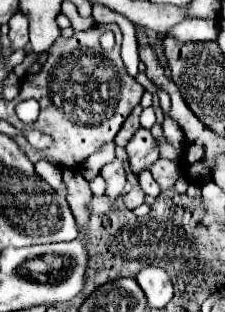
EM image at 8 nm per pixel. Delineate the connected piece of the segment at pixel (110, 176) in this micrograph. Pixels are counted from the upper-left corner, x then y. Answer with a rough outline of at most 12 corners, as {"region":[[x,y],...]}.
{"region":[[126,150],[100,172],[106,194],[118,198],[126,186]]}

